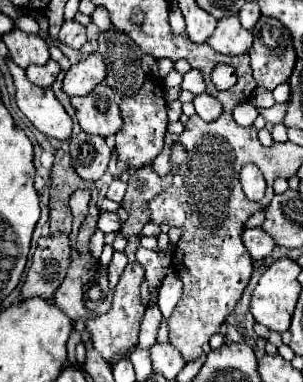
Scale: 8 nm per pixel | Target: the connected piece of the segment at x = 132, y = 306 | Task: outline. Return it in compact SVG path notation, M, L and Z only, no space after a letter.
M136 261L136 263L128 263L128 267L124 269L116 289L114 289L114 297L112 297L112 305L104 315L96 315L96 317L88 317L86 319L86 329L92 335L92 345L94 349L110 363L110 359L116 353L126 353L130 351L136 341L138 341L138 331L140 331L140 319L144 315L144 307L140 303L140 285L144 281L144 267Z

